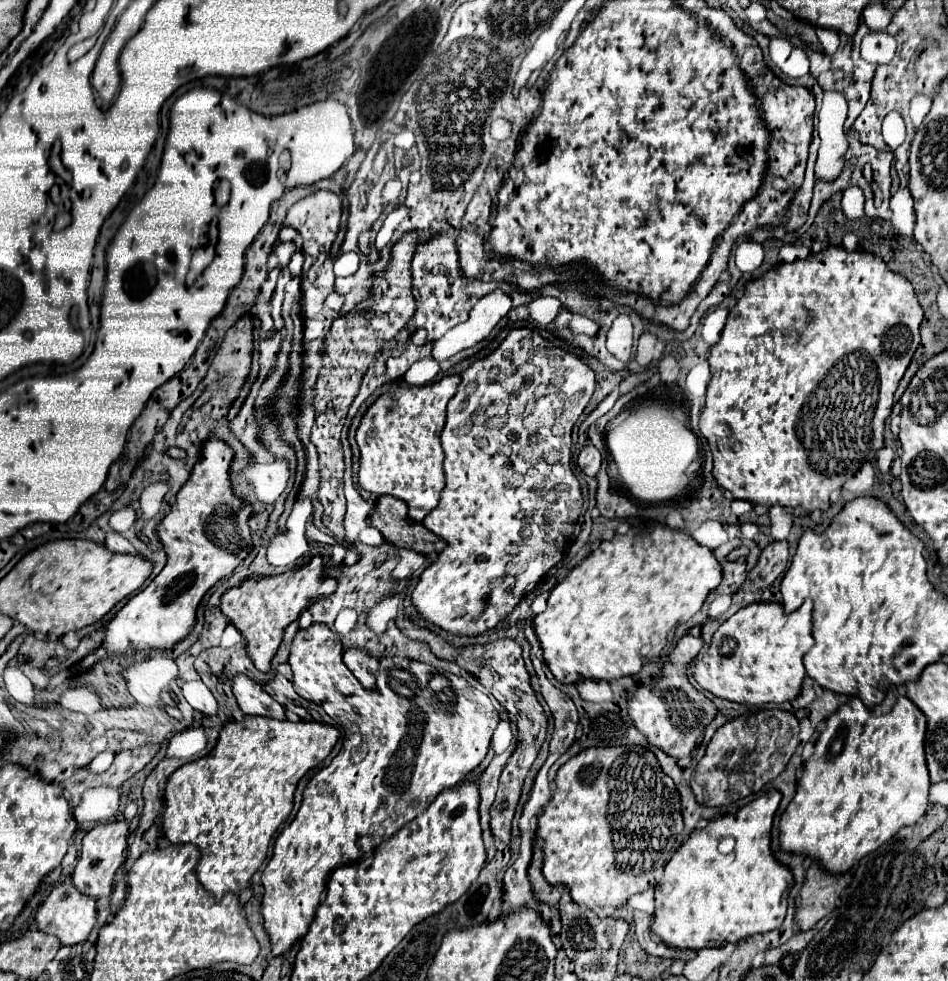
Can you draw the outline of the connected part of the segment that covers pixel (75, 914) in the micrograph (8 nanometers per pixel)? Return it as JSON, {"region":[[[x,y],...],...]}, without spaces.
{"region":[[[60,883],[56,885],[50,895],[46,897],[46,901],[40,905],[38,913],[36,913],[36,921],[38,921],[38,929],[52,933],[60,939],[62,945],[74,945],[74,943],[82,943],[88,939],[92,927],[96,925],[96,899],[90,895],[80,893],[74,883]]]}

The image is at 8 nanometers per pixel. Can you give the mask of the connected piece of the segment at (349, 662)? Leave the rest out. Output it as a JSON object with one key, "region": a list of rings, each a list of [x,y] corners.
{"region":[[[352,647],[344,651],[344,663],[366,689],[374,687],[374,679],[378,671],[378,659],[374,655],[366,653],[360,647]]]}

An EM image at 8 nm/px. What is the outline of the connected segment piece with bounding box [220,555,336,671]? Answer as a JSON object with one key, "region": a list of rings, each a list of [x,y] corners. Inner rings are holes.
{"region":[[[320,555],[312,557],[306,565],[286,571],[282,575],[266,577],[252,575],[240,585],[228,589],[222,595],[220,609],[230,619],[230,623],[244,635],[250,661],[258,671],[270,671],[270,661],[282,641],[284,629],[298,619],[298,615],[310,607],[310,603],[332,595],[336,591],[336,579],[324,571],[324,561]]]}

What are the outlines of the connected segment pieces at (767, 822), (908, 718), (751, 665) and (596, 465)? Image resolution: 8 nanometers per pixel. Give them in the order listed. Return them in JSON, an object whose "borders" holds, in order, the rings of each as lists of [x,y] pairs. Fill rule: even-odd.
{"borders":[[[[770,789],[758,799],[744,805],[736,815],[726,815],[722,819],[710,821],[704,829],[696,829],[688,841],[672,855],[672,859],[664,867],[664,883],[656,887],[656,911],[652,931],[672,947],[680,949],[704,949],[704,947],[722,947],[732,941],[740,941],[744,937],[756,933],[768,933],[782,927],[786,909],[788,909],[788,891],[794,887],[794,875],[788,865],[780,863],[772,853],[772,821],[774,813],[780,805],[780,791]],[[732,835],[736,839],[736,847],[730,855],[722,855],[718,851],[718,843],[722,837]]],[[[892,685],[886,699],[878,705],[878,707],[866,707],[858,697],[850,697],[848,703],[840,705],[826,721],[826,729],[820,733],[818,741],[816,741],[816,751],[814,755],[804,763],[804,775],[798,781],[798,789],[794,799],[790,801],[788,809],[784,811],[784,815],[780,817],[780,847],[792,853],[802,853],[802,855],[814,855],[820,865],[824,865],[824,869],[828,869],[830,873],[846,873],[848,869],[854,867],[856,861],[860,861],[864,855],[868,855],[870,851],[878,849],[882,843],[886,843],[892,835],[898,833],[900,827],[904,825],[914,825],[922,819],[922,815],[928,809],[928,789],[930,789],[930,779],[928,779],[928,767],[926,767],[926,759],[924,759],[924,739],[926,739],[926,715],[906,697],[900,695],[898,689]]],[[[810,599],[792,613],[784,613],[780,603],[750,603],[718,627],[708,653],[694,667],[694,679],[712,695],[728,701],[756,707],[784,703],[800,693],[806,675],[802,657],[812,645]]],[[[586,445],[582,447],[580,455],[578,455],[578,465],[580,469],[586,473],[586,475],[596,475],[600,471],[600,463],[602,463],[602,457],[600,457],[600,451],[594,447],[594,445]]]]}

